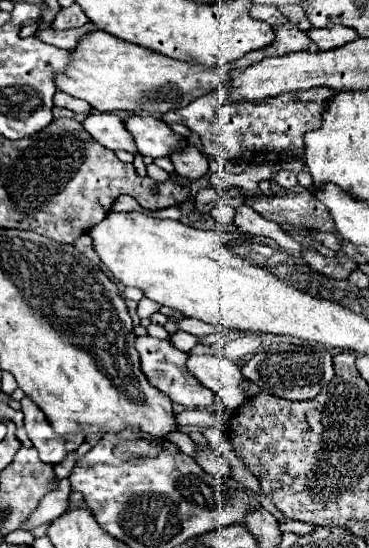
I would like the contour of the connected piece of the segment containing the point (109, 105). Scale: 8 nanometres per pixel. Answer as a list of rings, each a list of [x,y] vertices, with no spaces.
[[[105,31],[85,33],[71,51],[71,61],[65,67],[65,73],[55,77],[57,89],[75,99],[87,101],[93,109],[109,113],[125,111],[131,115],[137,115],[137,111],[163,115],[171,109],[185,107],[227,81],[229,69],[209,69],[193,61],[169,59],[145,47],[119,41],[119,37],[113,37]]]

